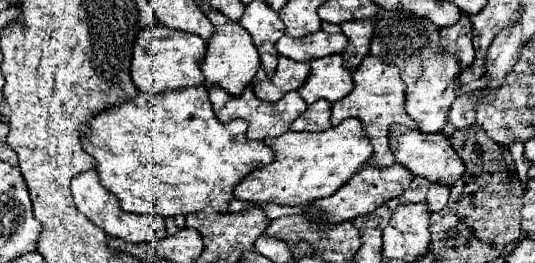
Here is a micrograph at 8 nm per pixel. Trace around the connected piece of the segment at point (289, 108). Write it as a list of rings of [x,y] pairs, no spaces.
[[[217,85],[209,87],[209,99],[213,105],[213,111],[217,115],[219,121],[227,123],[233,119],[243,119],[249,123],[247,129],[247,139],[265,139],[265,137],[279,137],[285,131],[289,131],[289,125],[307,109],[307,103],[301,99],[301,95],[297,91],[287,93],[283,99],[279,99],[277,103],[267,103],[267,101],[259,101],[253,93],[253,87],[247,85],[245,91],[239,97],[229,95],[225,89],[219,89]]]

